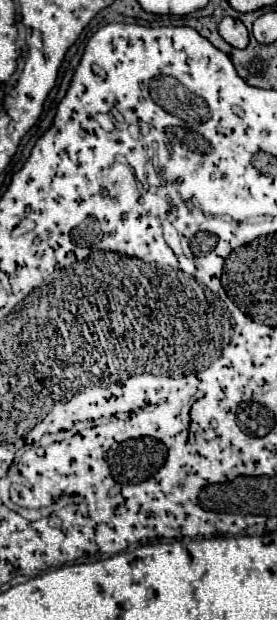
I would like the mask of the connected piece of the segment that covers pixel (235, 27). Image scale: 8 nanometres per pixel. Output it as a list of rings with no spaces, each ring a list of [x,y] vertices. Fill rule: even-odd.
[[[224,17],[220,21],[218,29],[220,29],[220,37],[226,43],[230,43],[236,49],[246,49],[246,45],[248,45],[248,31],[246,31],[242,21],[232,19],[232,17]]]

